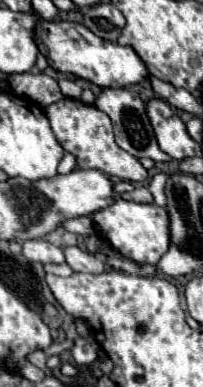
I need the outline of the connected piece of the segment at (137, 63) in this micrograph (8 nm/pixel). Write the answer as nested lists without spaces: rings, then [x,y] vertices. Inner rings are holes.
[[[73,21],[41,23],[37,25],[37,43],[39,41],[47,47],[45,55],[55,71],[71,73],[99,87],[129,87],[149,77],[145,63],[131,47],[103,41],[101,37],[93,35],[87,27],[83,27],[81,23],[73,23]],[[39,33],[41,33],[41,39],[39,39]]]

